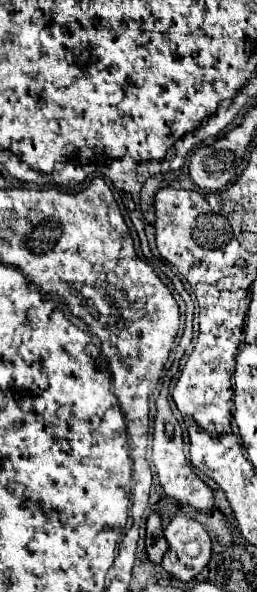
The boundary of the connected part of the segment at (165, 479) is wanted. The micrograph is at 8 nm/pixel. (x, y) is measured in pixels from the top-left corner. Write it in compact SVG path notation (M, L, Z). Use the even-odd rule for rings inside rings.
M159 395L157 397L157 413L155 413L155 425L153 425L153 455L151 455L151 463L157 471L159 483L163 487L163 491L183 503L183 505L191 505L201 513L211 513L215 507L213 501L213 489L209 485L205 485L193 471L193 467L189 465L185 451L183 451L183 435L181 435L181 427L179 421L175 419L169 403L167 403L167 395Z

